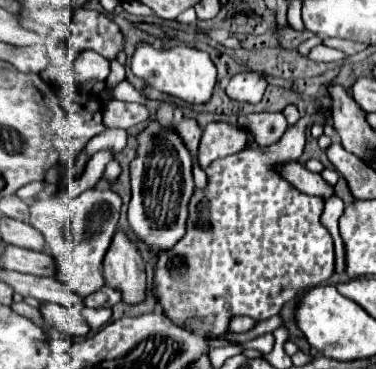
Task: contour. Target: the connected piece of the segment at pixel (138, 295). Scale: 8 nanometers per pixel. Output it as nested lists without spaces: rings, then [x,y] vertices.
[[[117,231],[103,259],[105,285],[121,293],[121,301],[137,305],[145,301],[145,265],[135,245]]]

